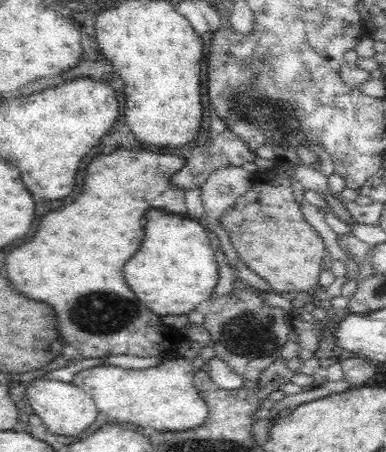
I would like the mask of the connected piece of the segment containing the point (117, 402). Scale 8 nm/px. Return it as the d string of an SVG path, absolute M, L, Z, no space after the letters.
M170 354L158 366L144 368L144 370L130 370L130 368L119 368L112 363L108 363L95 368L86 368L78 372L72 383L93 397L96 408L101 415L105 415L110 420L116 419L120 422L130 422L148 430L158 430L158 432L182 432L182 430L194 430L198 428L206 416L208 416L208 405L200 396L200 393L193 385L195 375L192 360L184 359L182 355Z

